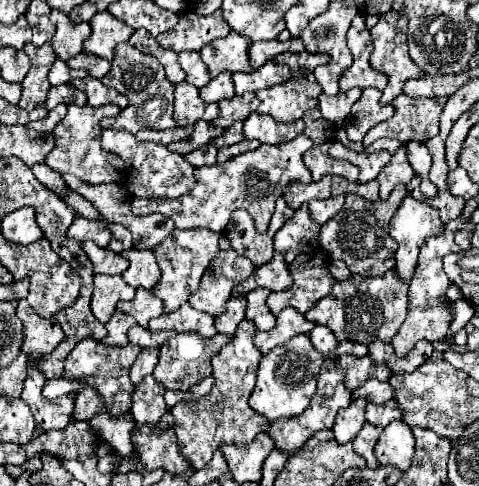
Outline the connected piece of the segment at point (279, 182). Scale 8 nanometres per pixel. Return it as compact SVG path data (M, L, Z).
M300 134L290 142L270 146L262 144L252 152L238 154L228 162L218 162L214 166L196 168L196 186L192 192L182 194L176 200L170 198L132 198L132 212L136 216L146 216L160 212L174 220L176 228L208 228L216 232L224 232L226 224L230 222L230 214L238 208L244 208L252 218L256 232L266 232L270 216L274 212L274 202L284 194L284 188L290 182L312 182L310 170L302 162L302 154L312 148L308 136Z

